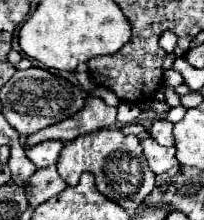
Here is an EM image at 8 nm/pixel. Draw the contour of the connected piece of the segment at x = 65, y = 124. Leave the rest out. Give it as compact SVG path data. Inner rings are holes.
M86 97L86 105L80 113L76 113L70 119L64 119L62 123L56 123L52 127L46 127L44 131L38 131L36 135L28 137L26 147L34 147L34 143L42 143L48 139L60 139L60 141L72 141L78 135L106 129L116 123L116 107L108 107L98 97Z

